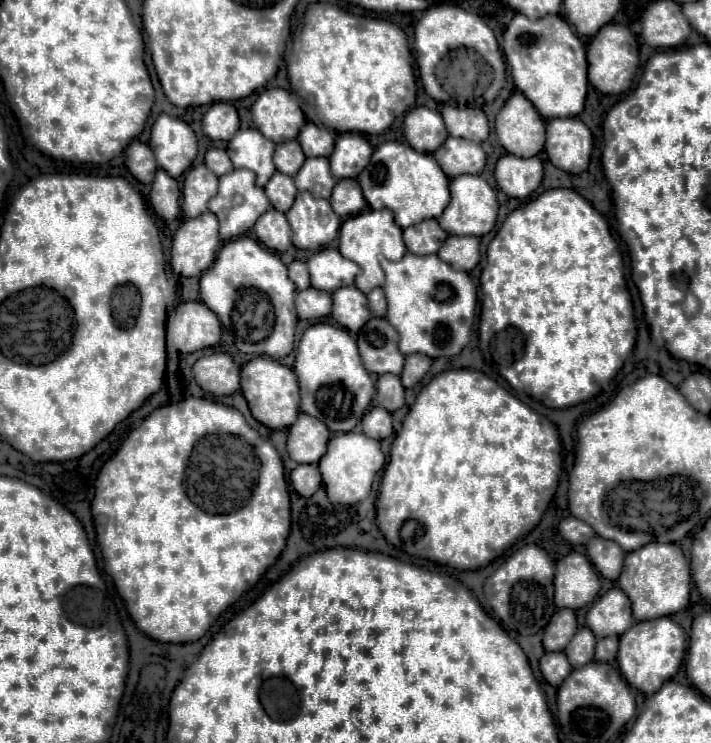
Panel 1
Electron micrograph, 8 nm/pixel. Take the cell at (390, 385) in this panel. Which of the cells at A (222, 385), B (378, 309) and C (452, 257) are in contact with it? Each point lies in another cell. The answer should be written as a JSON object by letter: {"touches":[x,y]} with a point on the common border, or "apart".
{"A":"apart","B":"apart","C":"apart"}

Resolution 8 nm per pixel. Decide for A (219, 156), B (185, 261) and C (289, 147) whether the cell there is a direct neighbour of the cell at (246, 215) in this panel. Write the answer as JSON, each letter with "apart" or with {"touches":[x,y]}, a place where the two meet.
{"A":{"touches":[226,173]},"B":{"touches":[218,224]},"C":"apart"}

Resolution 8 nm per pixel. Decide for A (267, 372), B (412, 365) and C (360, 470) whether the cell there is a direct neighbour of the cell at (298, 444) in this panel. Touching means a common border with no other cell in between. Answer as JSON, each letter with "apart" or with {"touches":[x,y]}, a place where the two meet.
{"A":{"touches":[295,421]},"B":"apart","C":{"touches":[326,448]}}

